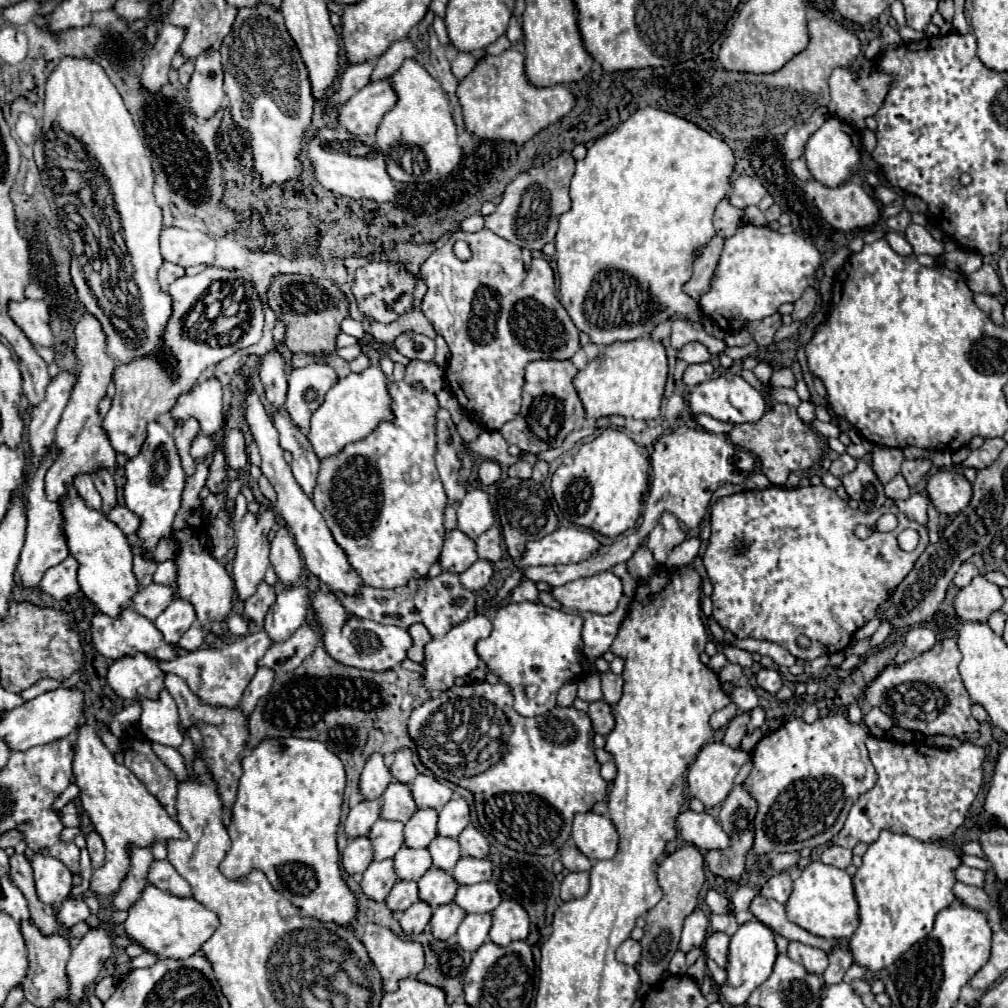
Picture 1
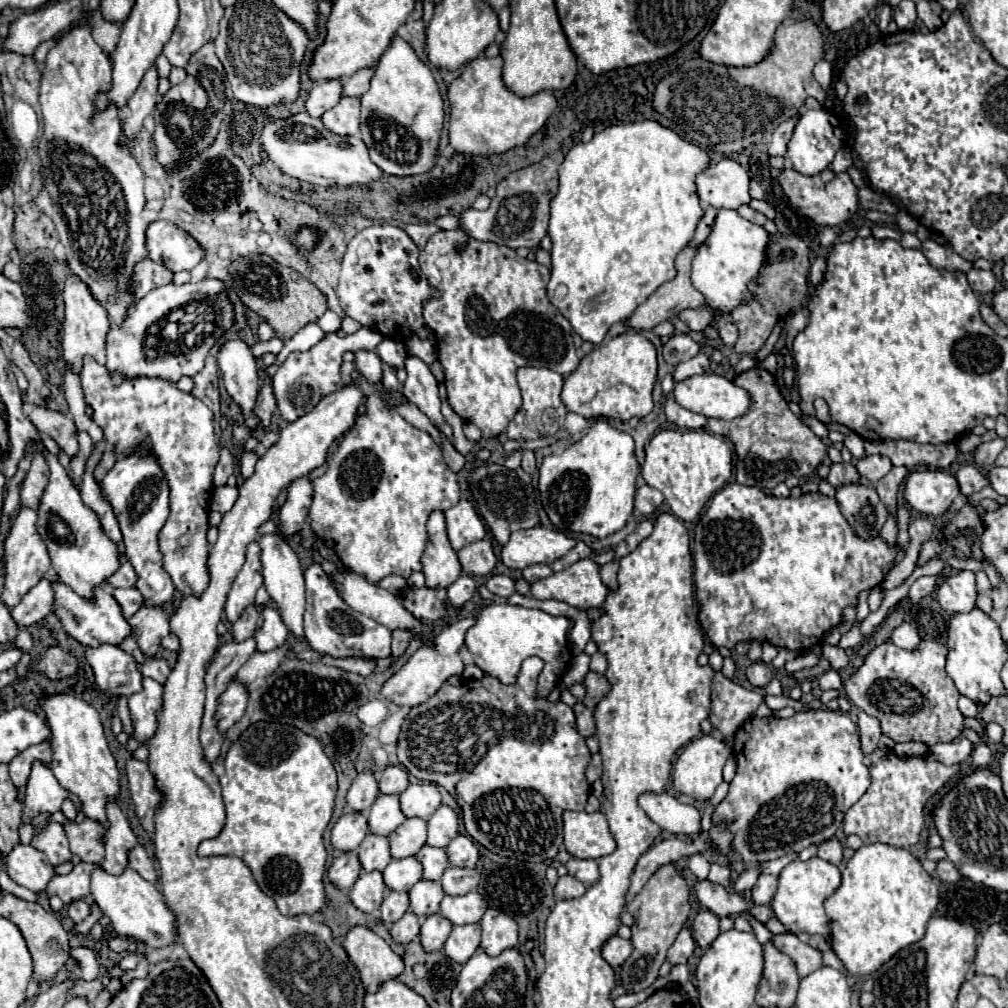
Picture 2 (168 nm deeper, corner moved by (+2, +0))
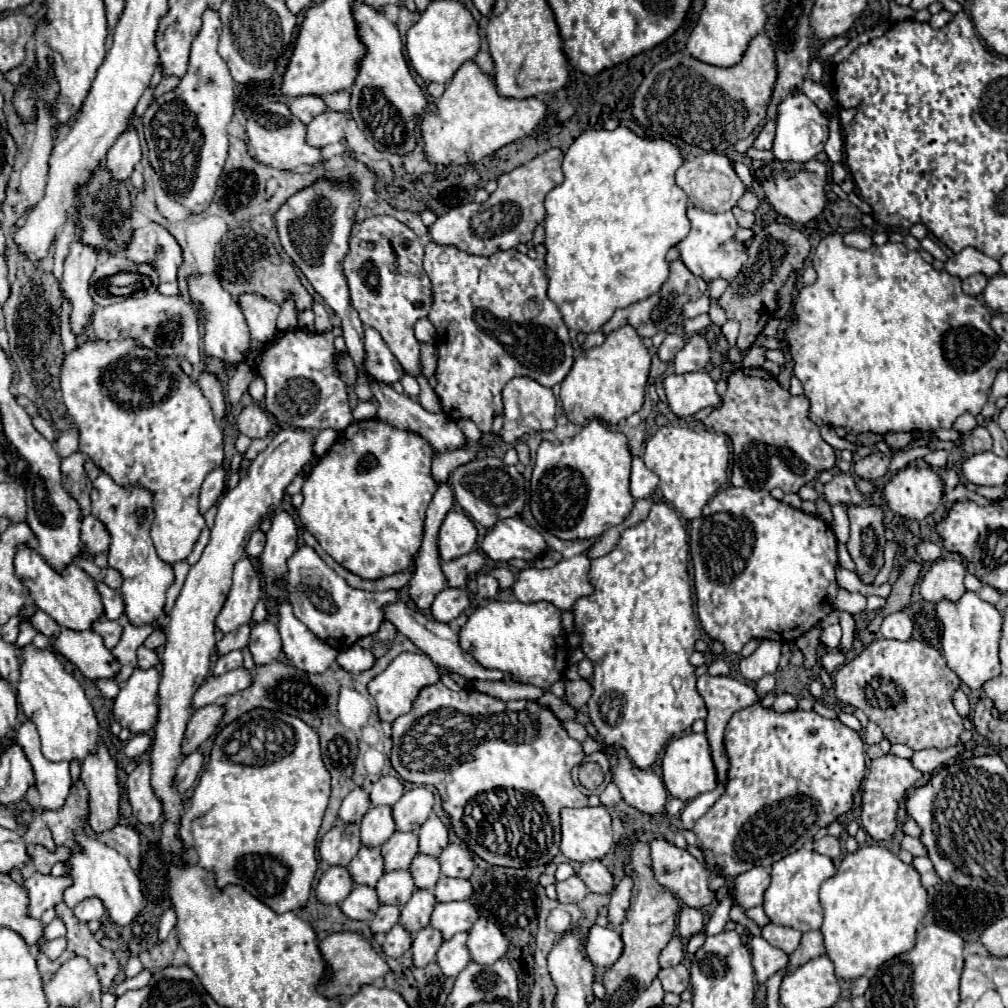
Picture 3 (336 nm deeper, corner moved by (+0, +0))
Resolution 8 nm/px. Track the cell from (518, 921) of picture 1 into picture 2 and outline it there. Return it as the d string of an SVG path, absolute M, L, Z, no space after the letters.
M486 910L482 916L482 950L490 956L498 956L506 948L518 944L518 924L502 910Z

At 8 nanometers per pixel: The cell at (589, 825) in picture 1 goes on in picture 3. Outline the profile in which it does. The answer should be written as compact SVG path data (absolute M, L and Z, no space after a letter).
M602 804L596 808L564 808L560 810L560 822L560 852L568 860L600 860L614 846L610 814Z

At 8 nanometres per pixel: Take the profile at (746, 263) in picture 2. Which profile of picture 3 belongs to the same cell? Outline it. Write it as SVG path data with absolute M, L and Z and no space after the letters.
M688 206L688 220L692 224L690 234L680 240L674 248L680 252L680 260L686 264L686 268L696 274L702 276L704 280L714 280L714 278L724 278L724 280L732 280L734 276L738 276L742 264L746 262L746 246L742 242L732 240L738 224L732 212L720 212L720 214L712 214L712 212L704 212L696 206Z

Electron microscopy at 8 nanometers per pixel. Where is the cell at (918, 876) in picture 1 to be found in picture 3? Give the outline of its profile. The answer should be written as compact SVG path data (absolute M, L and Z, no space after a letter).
M862 846L854 854L846 854L836 874L822 884L820 906L824 910L820 932L824 938L826 956L832 960L840 980L856 980L864 976L866 970L878 968L914 946L916 928L928 910L928 894L920 884L920 874L910 864L904 864L896 854L882 846Z

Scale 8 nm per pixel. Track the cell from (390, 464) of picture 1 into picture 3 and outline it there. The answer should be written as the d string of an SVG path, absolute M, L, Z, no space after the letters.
M364 420L350 424L340 432L328 454L312 468L302 486L304 502L300 506L302 524L316 536L320 546L346 570L364 578L378 580L414 566L414 556L420 550L424 512L438 488L430 476L434 450L414 432L398 430L382 420Z

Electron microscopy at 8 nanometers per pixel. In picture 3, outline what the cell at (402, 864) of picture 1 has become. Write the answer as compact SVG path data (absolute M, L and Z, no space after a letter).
M408 870L386 872L376 884L376 894L380 904L404 906L412 896L412 892L414 892L414 880Z

